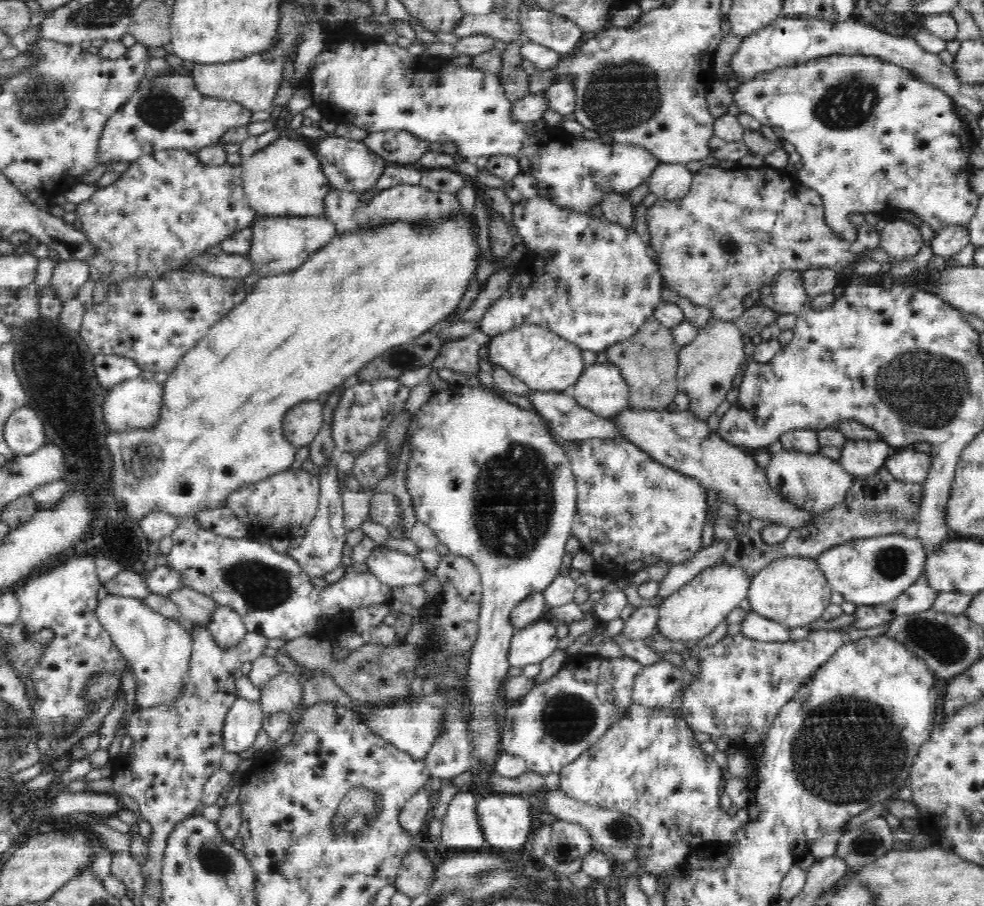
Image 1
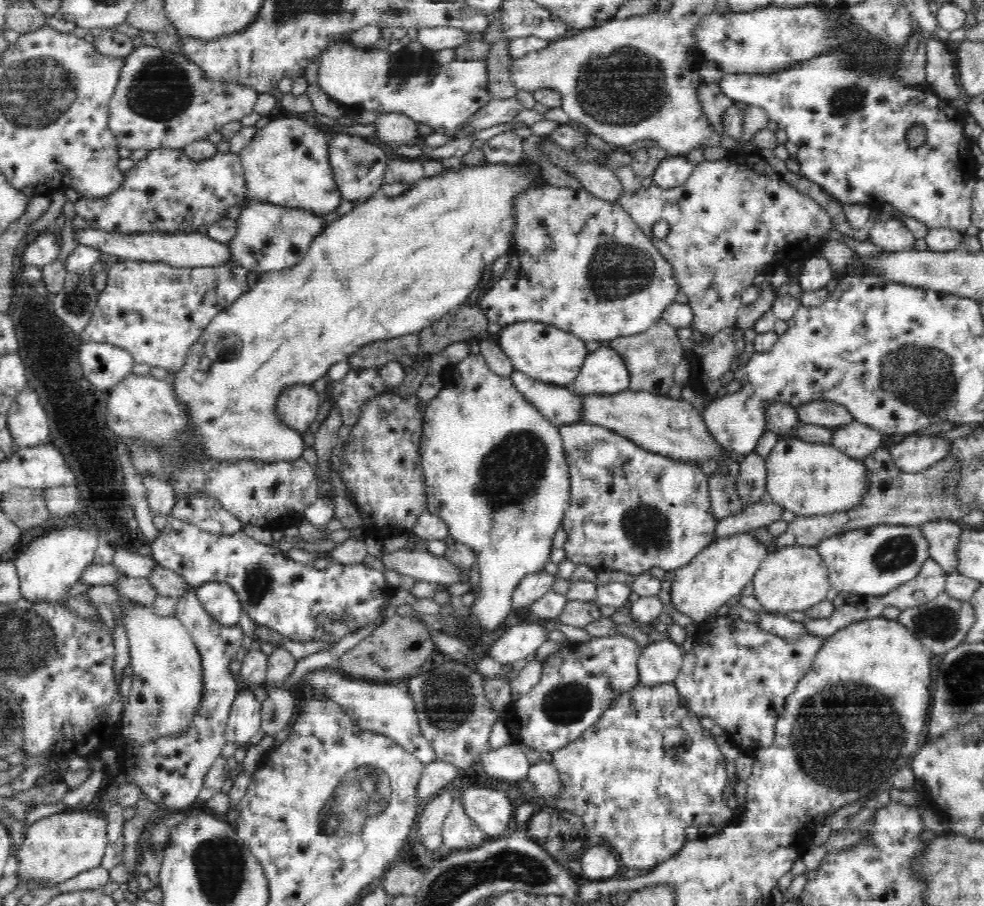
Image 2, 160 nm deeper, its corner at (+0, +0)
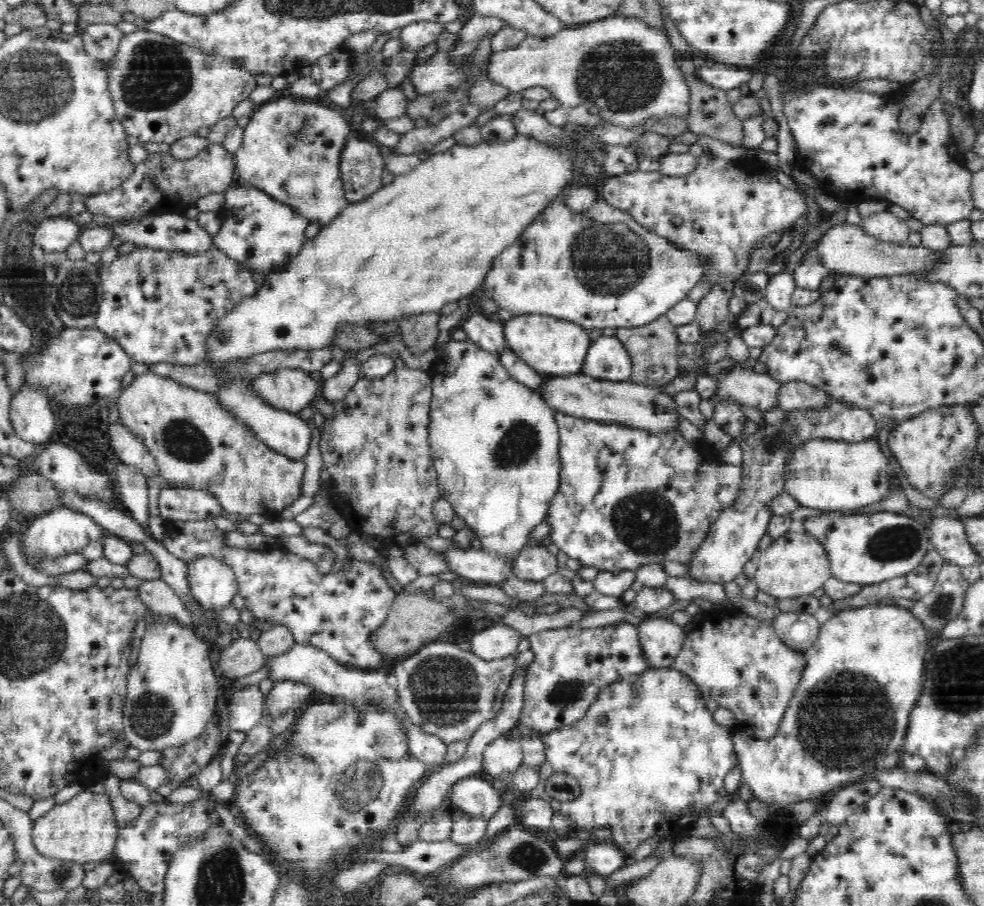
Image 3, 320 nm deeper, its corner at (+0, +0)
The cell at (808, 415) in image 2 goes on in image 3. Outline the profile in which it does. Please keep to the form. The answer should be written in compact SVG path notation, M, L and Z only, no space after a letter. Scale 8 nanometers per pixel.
M804 383L780 385L777 406L782 411L819 411L832 398L824 391L814 389Z

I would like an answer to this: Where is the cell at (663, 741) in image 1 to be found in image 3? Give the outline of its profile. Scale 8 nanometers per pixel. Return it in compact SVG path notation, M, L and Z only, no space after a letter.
M673 667L646 669L642 674L622 677L622 682L610 686L610 690L600 690L594 710L590 710L582 726L543 739L546 764L535 768L542 786L550 776L561 772L578 780L582 791L572 802L551 800L553 811L575 822L578 830L610 826L614 844L628 854L640 844L640 840L652 834L662 834L670 840L680 828L704 815L708 806L727 795L724 778L739 766L739 761L733 746L733 731L714 721L707 701L699 691Z

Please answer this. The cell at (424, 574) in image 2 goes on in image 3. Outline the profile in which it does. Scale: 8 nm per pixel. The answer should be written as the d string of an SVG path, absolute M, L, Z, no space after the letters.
M473 545L470 549L452 549L442 552L442 557L450 564L450 570L474 583L495 585L512 575L512 566L493 554L483 552Z

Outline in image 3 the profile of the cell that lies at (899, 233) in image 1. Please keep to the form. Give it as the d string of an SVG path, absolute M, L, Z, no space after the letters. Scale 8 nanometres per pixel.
M888 208L863 218L860 225L867 236L891 243L907 243L911 232L906 221L896 217Z

